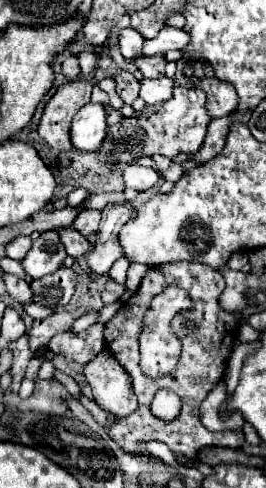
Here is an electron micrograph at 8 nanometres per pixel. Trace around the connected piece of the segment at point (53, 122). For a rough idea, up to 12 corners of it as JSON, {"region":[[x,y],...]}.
{"region":[[88,80],[62,84],[44,108],[38,134],[72,150],[70,122],[90,102]]}

